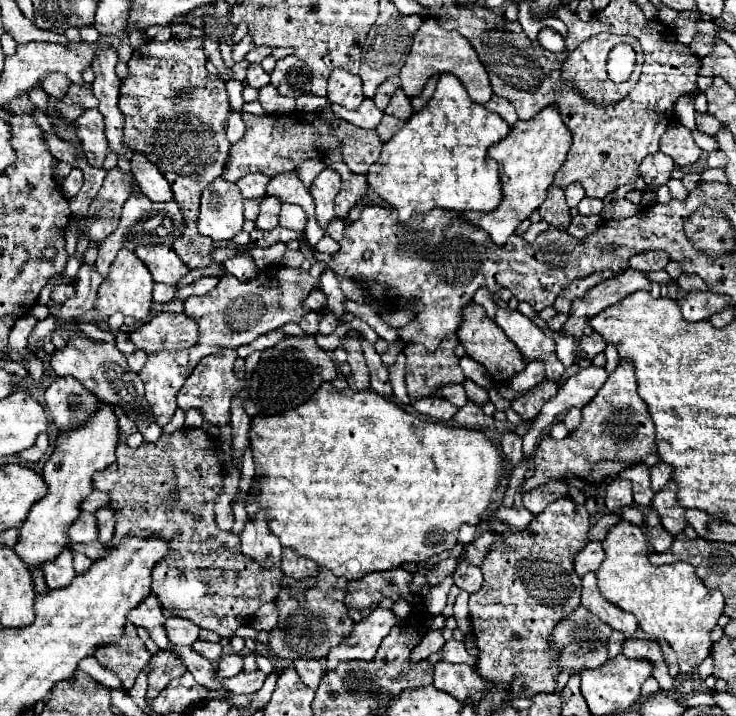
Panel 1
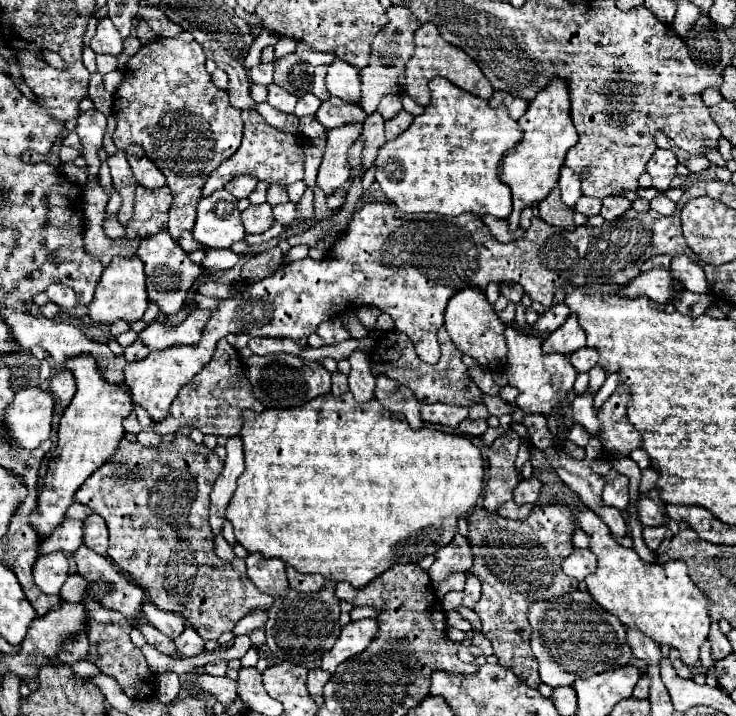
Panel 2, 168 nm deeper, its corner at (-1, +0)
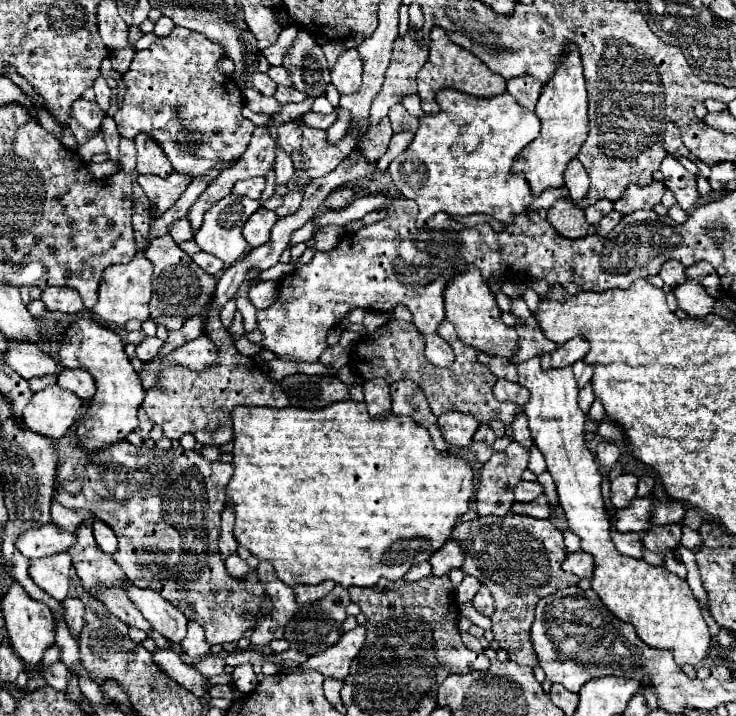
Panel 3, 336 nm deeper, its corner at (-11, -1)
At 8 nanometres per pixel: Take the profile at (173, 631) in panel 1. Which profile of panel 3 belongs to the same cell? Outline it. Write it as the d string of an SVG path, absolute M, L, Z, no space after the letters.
M134 584L128 586L126 594L144 614L144 618L152 624L152 628L156 628L156 632L160 632L164 638L172 642L184 640L188 630L188 618L184 618L184 614L170 606L160 594L156 594L154 590L142 590Z

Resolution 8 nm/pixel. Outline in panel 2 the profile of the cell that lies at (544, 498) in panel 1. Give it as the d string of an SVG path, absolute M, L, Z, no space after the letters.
M530 477L530 479L522 479L516 489L514 489L514 501L518 505L524 505L524 503L536 503L538 497L540 497L540 487L542 483L536 479L536 477Z

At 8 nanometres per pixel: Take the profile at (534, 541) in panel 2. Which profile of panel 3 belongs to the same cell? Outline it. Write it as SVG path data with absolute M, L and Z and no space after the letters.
M508 512L506 516L480 516L472 522L460 522L460 526L452 530L452 538L464 546L464 574L480 578L492 592L496 606L492 614L492 632L500 648L504 648L516 664L538 666L538 656L530 640L530 626L534 622L532 608L540 598L566 586L578 586L580 582L580 578L562 570L562 562L568 554L562 530L556 528L552 520Z

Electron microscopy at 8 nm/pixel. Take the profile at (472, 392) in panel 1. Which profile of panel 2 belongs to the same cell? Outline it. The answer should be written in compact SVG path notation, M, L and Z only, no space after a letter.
M484 395L484 405L488 407L490 415L494 415L494 417L500 417L500 415L504 415L504 413L514 413L514 407L508 405L508 403L506 403L504 399L500 399L500 397Z

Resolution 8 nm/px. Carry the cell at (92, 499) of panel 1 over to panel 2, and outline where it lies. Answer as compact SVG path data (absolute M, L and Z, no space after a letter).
M72 503L70 509L66 511L66 519L80 519L80 521L84 521L88 515L92 515L92 511L86 505L82 505L82 503Z

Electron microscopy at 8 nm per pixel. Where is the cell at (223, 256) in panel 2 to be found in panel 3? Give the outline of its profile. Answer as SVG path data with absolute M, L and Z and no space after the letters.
M206 252L194 254L192 260L194 260L204 272L208 272L208 274L212 274L212 276L216 276L216 274L220 274L220 272L224 270L224 262L220 262L220 258L216 258L216 256L212 256L212 254L206 254Z

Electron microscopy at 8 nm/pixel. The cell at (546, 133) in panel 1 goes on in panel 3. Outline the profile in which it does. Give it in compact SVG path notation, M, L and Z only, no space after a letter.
M570 46L562 64L556 68L552 80L542 88L540 100L536 104L536 116L542 122L540 136L530 142L514 160L512 172L522 172L530 184L532 198L538 198L546 188L562 188L564 172L572 158L578 156L586 136L588 136L588 94L586 80L582 76L580 52L576 46Z

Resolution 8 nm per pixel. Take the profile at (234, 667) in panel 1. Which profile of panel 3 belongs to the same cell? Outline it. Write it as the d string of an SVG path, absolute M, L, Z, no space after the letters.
M200 658L192 664L196 666L196 670L200 670L206 676L218 676L224 672L224 666L226 666L222 660L216 660L216 658Z

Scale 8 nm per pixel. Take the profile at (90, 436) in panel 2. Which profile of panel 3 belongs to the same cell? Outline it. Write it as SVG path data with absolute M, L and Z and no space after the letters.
M78 318L64 338L60 340L60 362L66 368L80 368L92 374L96 382L96 394L90 400L90 406L86 410L86 416L80 420L76 428L78 444L84 446L86 454L96 454L98 450L104 450L106 446L122 442L132 430L138 426L136 412L144 400L144 386L132 368L128 356L124 354L124 344L118 334L106 330L98 322L90 318Z

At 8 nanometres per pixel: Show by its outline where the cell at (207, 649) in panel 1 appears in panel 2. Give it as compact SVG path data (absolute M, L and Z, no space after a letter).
M186 627L186 629L182 631L182 635L174 639L174 645L176 645L176 649L178 649L184 657L192 657L192 655L204 653L204 639L202 639L192 627Z

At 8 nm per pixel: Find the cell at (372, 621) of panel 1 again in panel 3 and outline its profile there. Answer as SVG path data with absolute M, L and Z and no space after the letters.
M356 626L354 630L344 632L342 638L334 646L324 650L324 654L316 654L316 656L308 658L304 666L320 672L324 676L342 680L348 676L348 668L350 668L352 660L358 656L358 652L362 650L364 642L366 642L366 628Z

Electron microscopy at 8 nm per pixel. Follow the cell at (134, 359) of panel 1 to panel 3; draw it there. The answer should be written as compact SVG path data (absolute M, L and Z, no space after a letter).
M144 338L144 342L142 344L138 344L136 346L136 356L142 360L142 362L148 362L148 360L152 360L152 358L156 358L156 354L158 354L158 350L162 348L162 340L160 338Z

